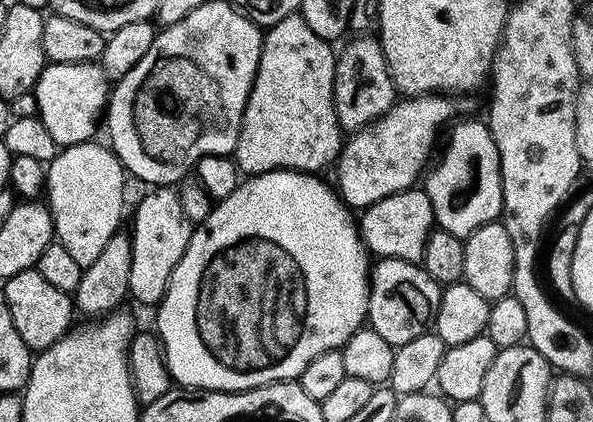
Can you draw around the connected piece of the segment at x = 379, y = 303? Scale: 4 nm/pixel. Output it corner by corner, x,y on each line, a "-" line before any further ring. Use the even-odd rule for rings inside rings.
382,258
371,267
370,293
366,320
384,342
398,349
425,332
431,331
434,316
438,313
443,285
429,276
421,263
413,260

